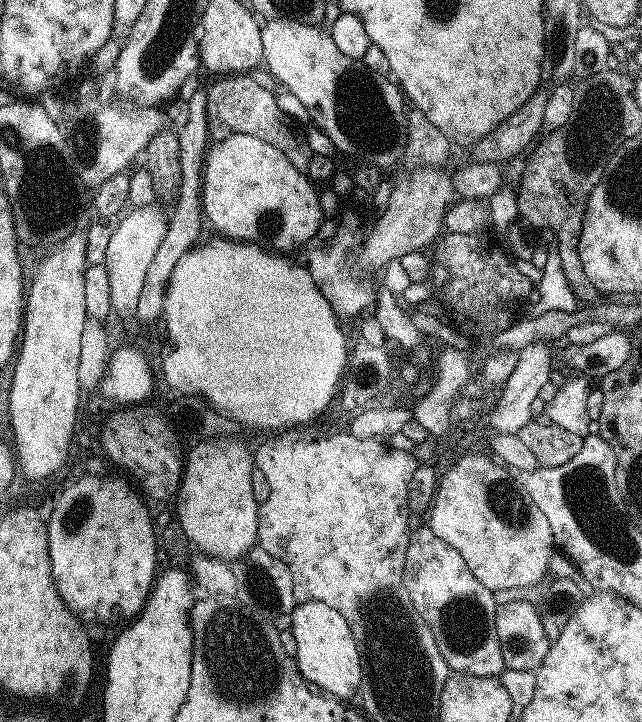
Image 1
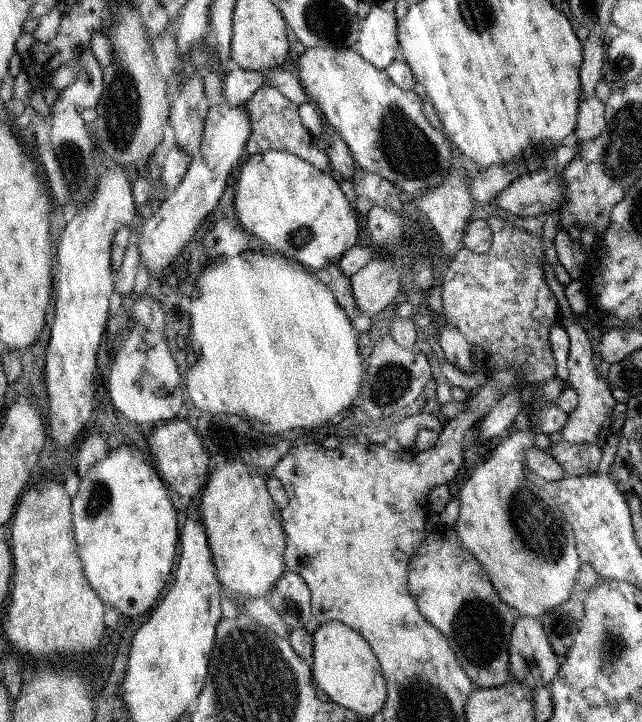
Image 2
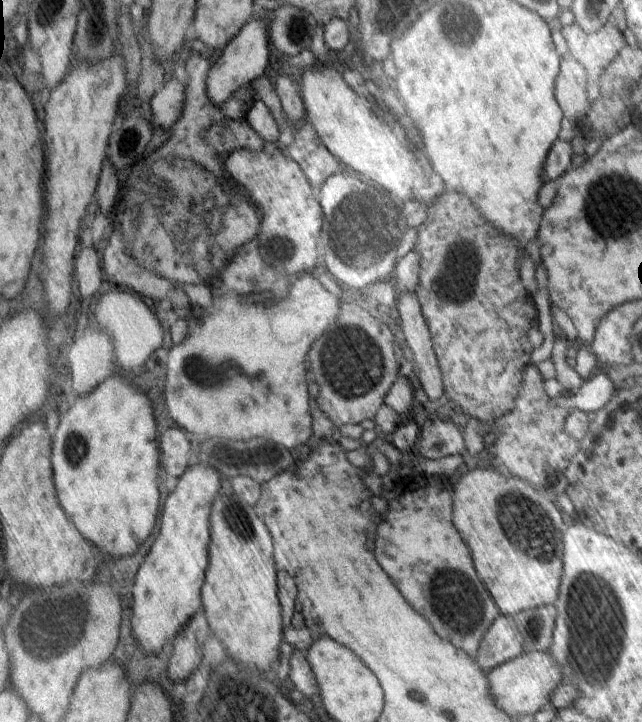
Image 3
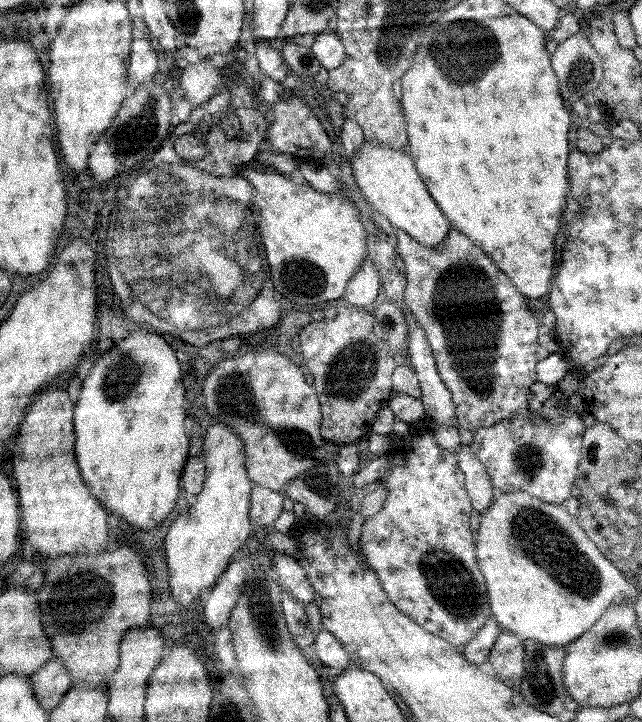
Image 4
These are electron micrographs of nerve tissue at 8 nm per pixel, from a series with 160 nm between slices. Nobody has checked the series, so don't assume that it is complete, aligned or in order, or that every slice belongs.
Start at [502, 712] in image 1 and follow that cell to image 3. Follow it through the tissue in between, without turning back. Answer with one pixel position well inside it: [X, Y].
[523, 687]

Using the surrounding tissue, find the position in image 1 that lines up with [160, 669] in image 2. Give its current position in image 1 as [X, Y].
[145, 663]

